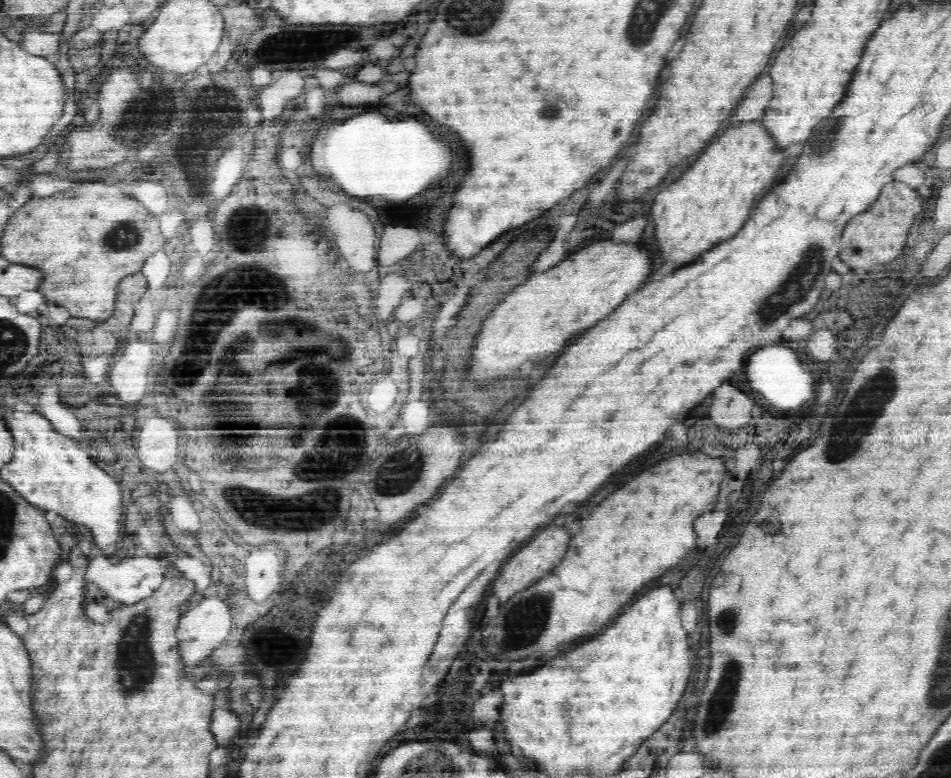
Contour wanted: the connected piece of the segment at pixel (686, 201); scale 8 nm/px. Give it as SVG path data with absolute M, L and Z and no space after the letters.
M750 120L750 122L742 122L742 124L736 124L736 126L728 126L720 136L716 136L704 150L702 150L702 154L698 156L698 160L690 166L690 170L688 172L684 172L674 184L670 184L666 190L662 190L662 192L658 192L658 196L656 196L656 200L654 200L654 206L652 206L652 218L654 218L654 224L656 224L656 238L658 238L658 248L660 250L666 250L666 252L660 252L662 254L662 258L664 260L676 260L676 262L690 262L690 260L694 260L698 254L702 254L704 250L710 250L712 246L716 246L716 244L720 244L722 240L728 240L728 238L732 238L732 234L736 234L736 230L740 230L740 226L748 220L748 214L750 214L750 208L754 206L754 202L756 202L756 198L764 192L764 188L768 188L768 186L772 186L774 184L774 180L776 180L776 176L778 176L778 170L780 170L780 166L782 166L782 162L786 160L786 154L788 152L784 152L780 146L778 146L778 142L770 136L770 132L768 132L768 128L762 124L762 120Z

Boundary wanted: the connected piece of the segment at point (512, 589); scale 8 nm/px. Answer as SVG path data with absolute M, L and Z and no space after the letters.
M548 526L528 546L524 546L516 556L512 556L502 570L502 576L494 582L494 592L500 596L500 600L506 602L512 594L532 586L532 580L536 581L536 578L542 578L542 576L550 574L550 570L554 566L558 566L560 560L564 558L566 550L568 550L568 544L570 544L570 538L572 538L572 534L566 532L566 528Z

